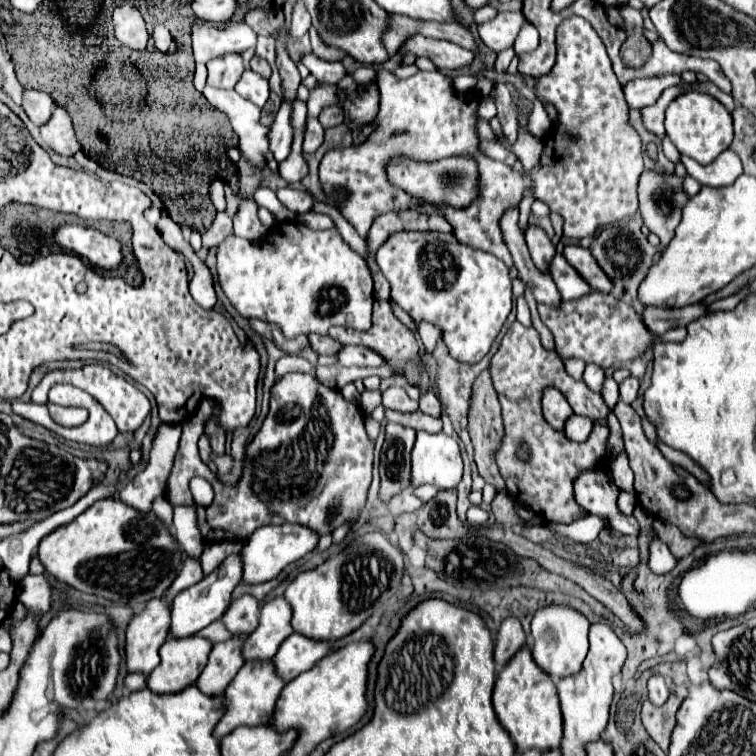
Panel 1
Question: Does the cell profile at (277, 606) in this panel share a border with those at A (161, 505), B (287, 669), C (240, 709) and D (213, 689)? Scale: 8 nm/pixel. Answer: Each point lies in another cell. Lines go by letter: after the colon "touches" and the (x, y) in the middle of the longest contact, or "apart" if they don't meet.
A: apart
B: touches (281, 644)
C: touches (257, 660)
D: touches (240, 650)

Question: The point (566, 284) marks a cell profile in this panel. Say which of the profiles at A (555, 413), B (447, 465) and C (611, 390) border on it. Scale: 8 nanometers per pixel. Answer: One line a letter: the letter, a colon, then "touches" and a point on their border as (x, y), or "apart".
A: apart
B: apart
C: apart

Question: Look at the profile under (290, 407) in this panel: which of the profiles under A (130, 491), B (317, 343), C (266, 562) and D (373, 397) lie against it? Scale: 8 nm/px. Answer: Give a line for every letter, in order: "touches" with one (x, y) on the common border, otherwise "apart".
A: touches (165, 482)
B: apart
C: touches (287, 523)
D: touches (362, 410)

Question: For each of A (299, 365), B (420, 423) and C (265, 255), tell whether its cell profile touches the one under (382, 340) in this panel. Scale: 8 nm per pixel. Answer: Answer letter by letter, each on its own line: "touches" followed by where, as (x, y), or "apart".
A: apart
B: apart
C: touches (355, 327)

